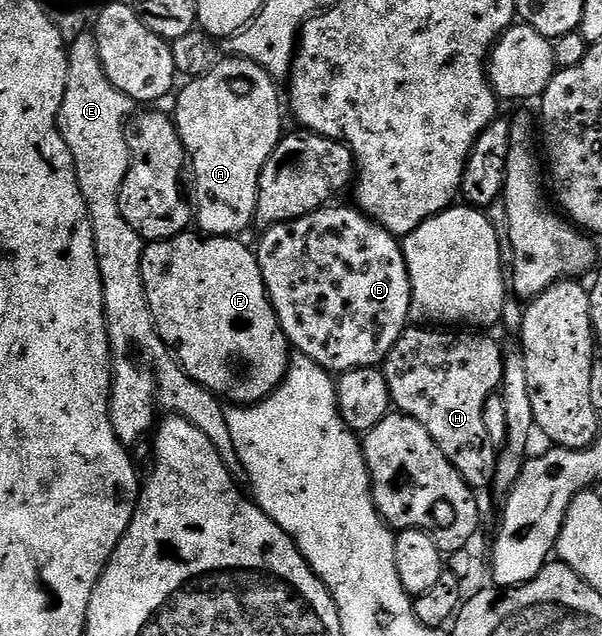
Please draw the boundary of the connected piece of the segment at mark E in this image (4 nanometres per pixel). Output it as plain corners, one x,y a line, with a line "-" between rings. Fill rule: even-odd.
81,32
67,47
67,52
68,79
56,125
60,128
62,140
66,140
66,148
70,148
70,156
74,156
78,188
86,200
88,215
94,228
94,244
104,289
104,314
108,317
108,343
112,345
112,427
121,442
133,444
132,442
143,436
144,430
153,429
157,421
156,405
165,406
168,412
185,418
187,422
195,424
203,434
210,436
214,448
218,448
218,456
222,456
226,468
233,476
243,475
244,469
234,452
234,440
230,440
230,428
226,428
225,407
221,399
212,391
198,385
181,370
172,351
158,336
144,295
144,281
140,269
146,242
137,230
126,224
120,211
120,189
128,171
128,145
124,139
124,127
126,119
133,113
133,100
118,88
114,88
114,84
110,84
100,63
95,37
91,33

